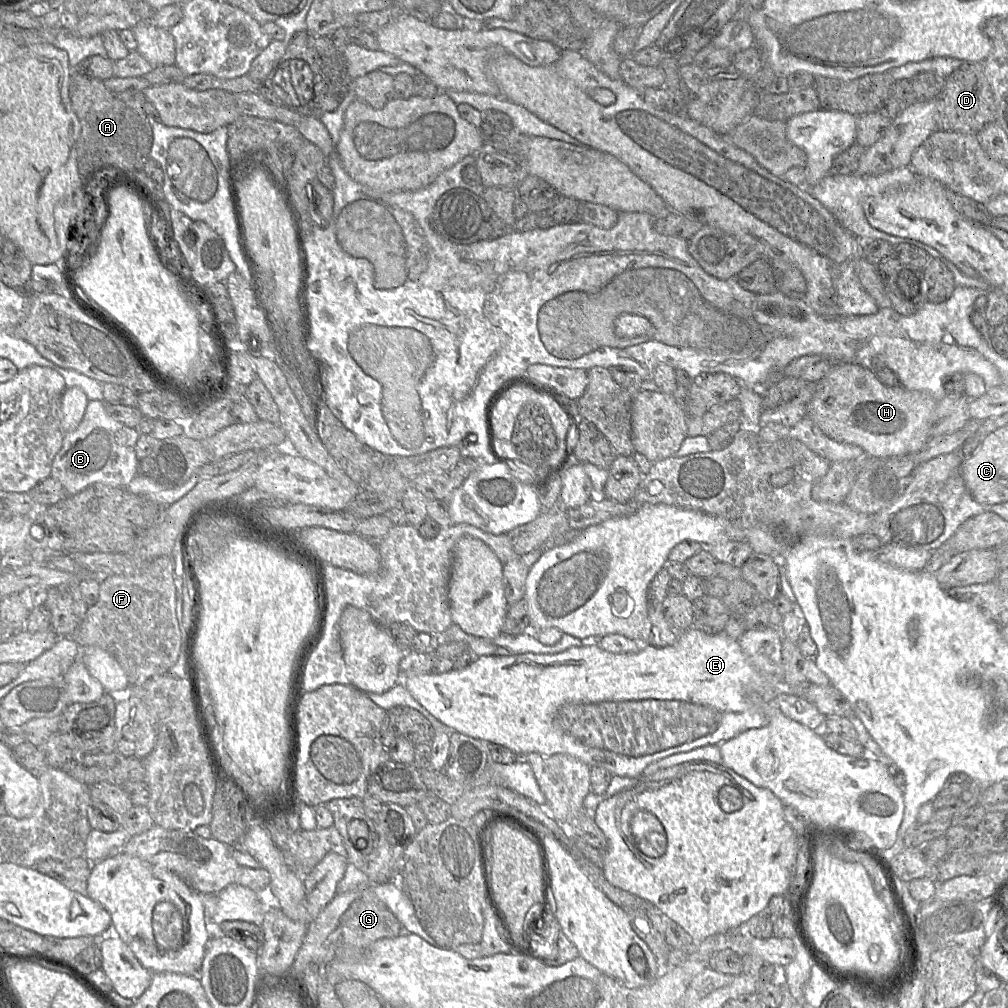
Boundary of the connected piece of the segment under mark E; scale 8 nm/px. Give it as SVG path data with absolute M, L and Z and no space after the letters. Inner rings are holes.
M694 627L684 630L680 639L673 645L665 647L645 645L642 650L636 653L613 654L603 650L596 642L585 642L580 646L571 647L556 654L524 653L510 656L475 657L473 662L464 669L452 669L443 674L427 673L404 676L402 683L417 702L455 732L474 739L503 745L518 757L525 757L530 753L566 754L583 761L588 766L604 767L613 776L641 777L645 767L662 758L707 745L719 746L722 742L746 730L766 725L764 714L756 709L747 698L748 692L764 688L764 676L749 663L741 650L739 641L724 633L708 635Z

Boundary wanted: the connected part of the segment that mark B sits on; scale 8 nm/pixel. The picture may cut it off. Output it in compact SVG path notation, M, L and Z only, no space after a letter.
M89 400L78 427L64 434L62 447L52 463L51 476L64 486L68 496L78 494L95 483L126 488L137 474L135 446L139 437L137 429L108 415L104 401Z

